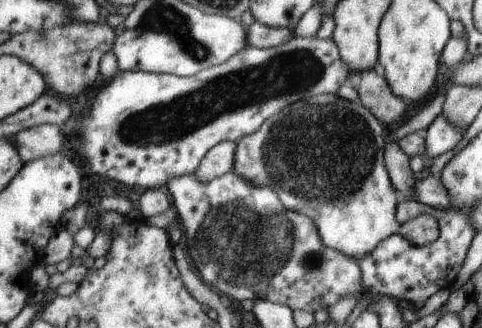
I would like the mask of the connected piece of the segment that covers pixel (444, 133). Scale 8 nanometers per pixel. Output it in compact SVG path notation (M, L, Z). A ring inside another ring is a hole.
M439 114L437 118L430 124L425 136L425 156L427 158L435 158L448 150L453 150L465 136L465 130L455 128L451 122L447 122L443 118L443 114Z

